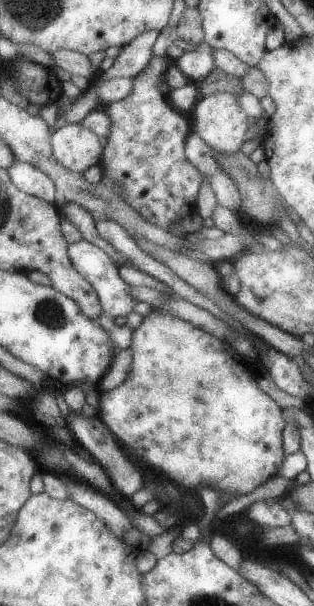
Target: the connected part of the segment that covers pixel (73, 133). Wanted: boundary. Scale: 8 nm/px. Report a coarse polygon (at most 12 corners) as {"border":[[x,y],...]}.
{"border":[[79,123],[50,136],[52,158],[74,173],[101,163],[103,142]]}

